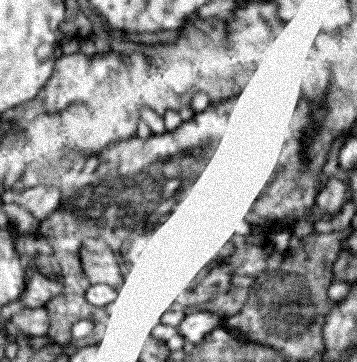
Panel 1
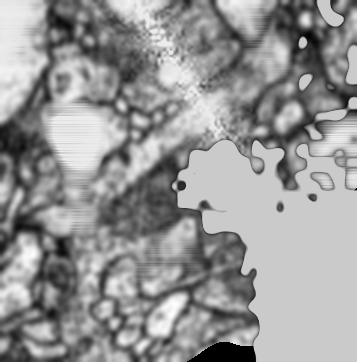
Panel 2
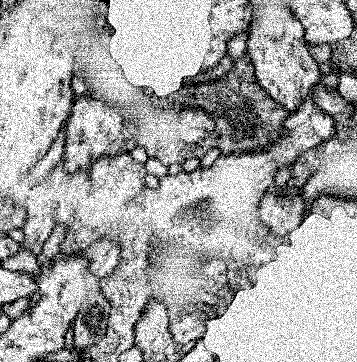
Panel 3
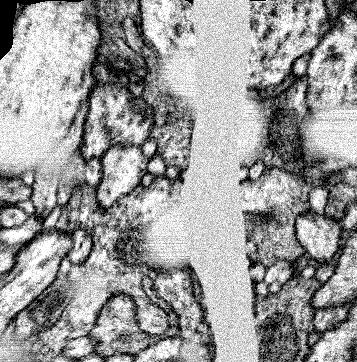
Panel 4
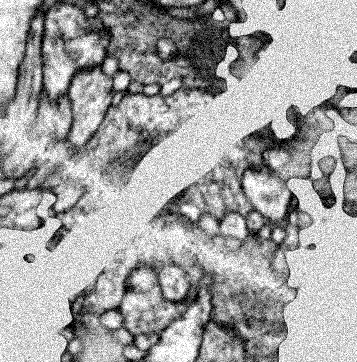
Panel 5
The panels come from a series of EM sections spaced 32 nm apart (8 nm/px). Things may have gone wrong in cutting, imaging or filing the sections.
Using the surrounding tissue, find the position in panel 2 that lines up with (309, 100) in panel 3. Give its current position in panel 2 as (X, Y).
(268, 28)

